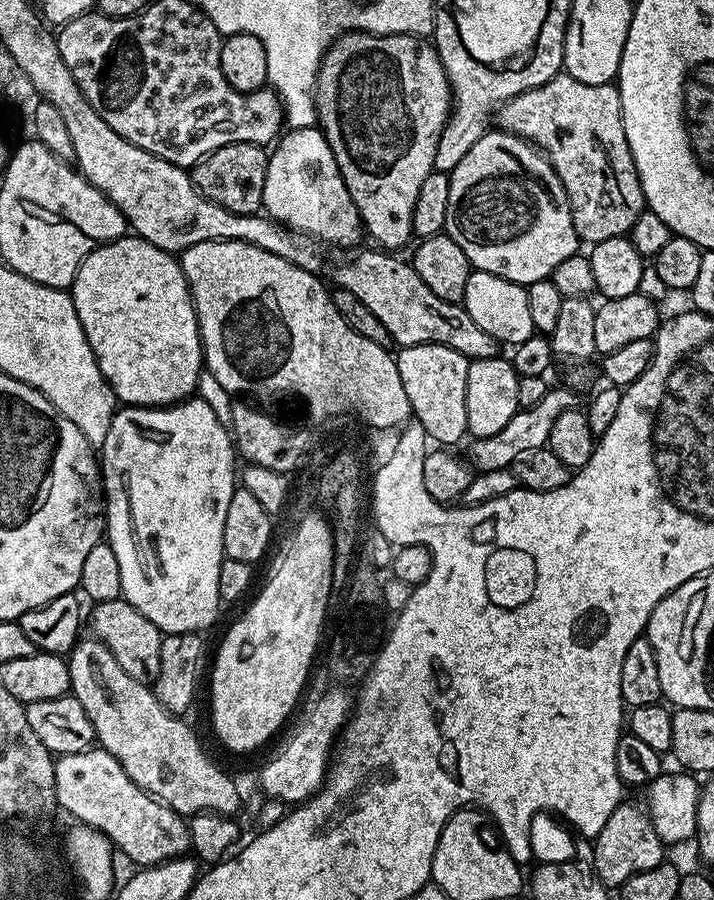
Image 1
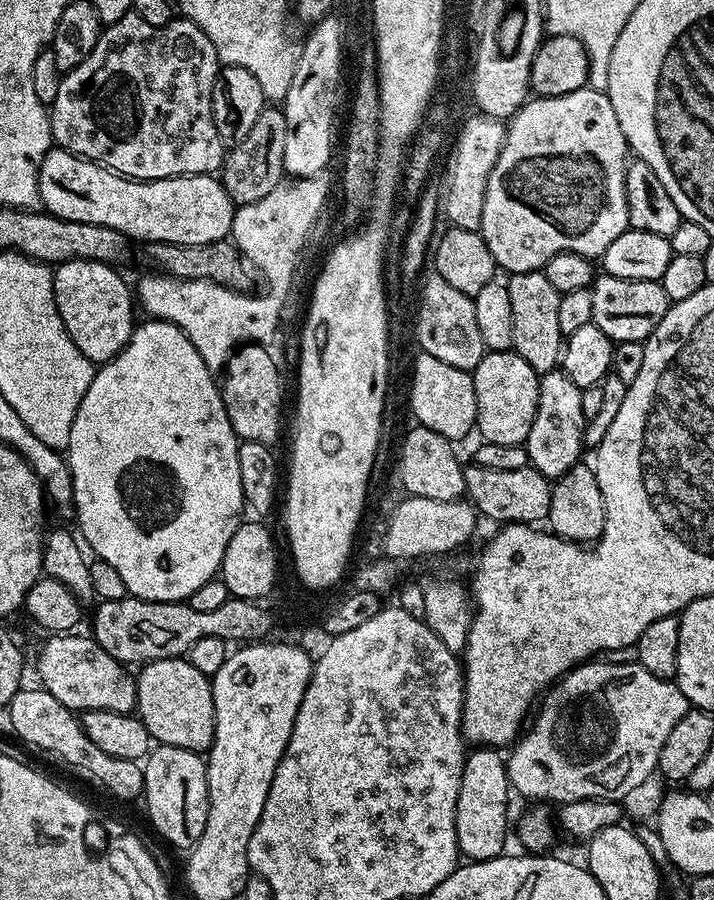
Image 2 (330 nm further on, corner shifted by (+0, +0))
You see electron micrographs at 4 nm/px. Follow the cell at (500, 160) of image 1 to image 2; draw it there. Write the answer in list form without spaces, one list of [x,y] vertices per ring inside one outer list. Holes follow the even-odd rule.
[[[585,86],[567,92],[565,96],[545,96],[543,98],[532,98],[527,101],[511,117],[510,123],[506,128],[504,143],[501,147],[499,156],[496,157],[496,164],[488,176],[488,185],[484,188],[484,205],[480,215],[480,227],[478,229],[483,236],[490,254],[496,259],[497,265],[504,268],[508,274],[519,274],[521,272],[535,272],[543,269],[550,258],[554,258],[560,252],[573,252],[579,256],[589,258],[603,257],[604,251],[624,232],[629,231],[630,221],[628,219],[628,200],[630,193],[624,188],[624,178],[626,175],[626,161],[630,155],[628,139],[622,134],[622,126],[618,120],[618,114],[614,114],[614,106],[610,102],[607,91],[600,92],[593,86]]]

